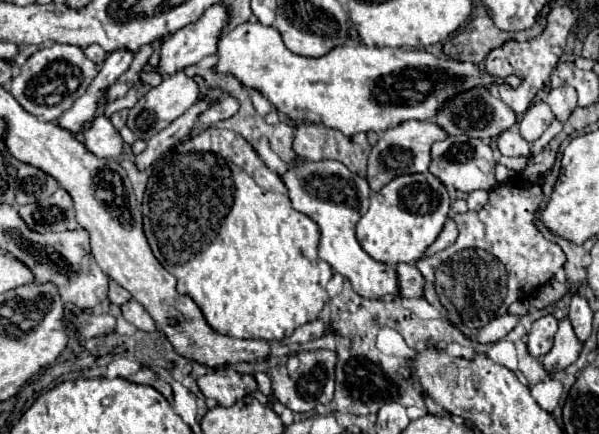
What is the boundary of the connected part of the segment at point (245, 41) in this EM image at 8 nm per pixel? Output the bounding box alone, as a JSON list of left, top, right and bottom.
[215,21,523,135]

